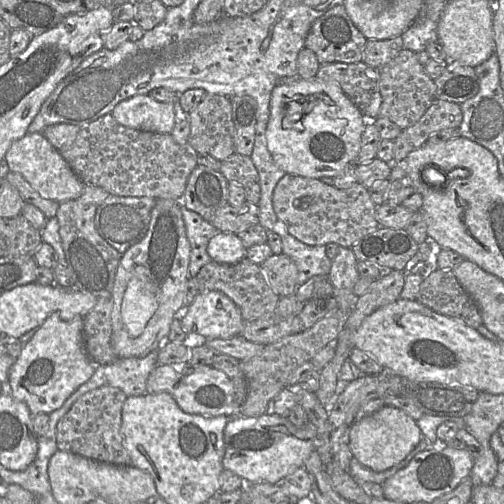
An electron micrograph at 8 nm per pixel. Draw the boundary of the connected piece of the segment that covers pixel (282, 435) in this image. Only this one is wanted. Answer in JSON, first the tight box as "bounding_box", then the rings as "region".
{"bounding_box":[223,414,316,485],"region":[[[275,414],[230,418],[224,429],[223,468],[240,476],[245,483],[279,485],[284,477],[303,467],[315,449],[315,436],[316,431],[309,422],[305,428],[297,428],[287,418]]]}

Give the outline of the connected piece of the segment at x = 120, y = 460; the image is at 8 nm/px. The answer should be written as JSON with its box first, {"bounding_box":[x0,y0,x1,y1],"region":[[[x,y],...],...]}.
{"bounding_box":[57,386,131,465],"region":[[[101,386],[81,395],[57,424],[58,450],[115,465],[131,465],[128,451],[123,445],[120,426],[126,394],[113,386]]]}

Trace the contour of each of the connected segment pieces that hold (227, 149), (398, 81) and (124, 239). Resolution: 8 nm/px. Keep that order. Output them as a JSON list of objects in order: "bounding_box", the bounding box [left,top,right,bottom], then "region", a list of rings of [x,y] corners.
[{"bounding_box":[187,94,235,161],"region":[[[207,94],[187,115],[190,122],[188,144],[202,155],[223,161],[235,153],[235,126],[230,98]]]},{"bounding_box":[378,48,436,130],"region":[[[403,48],[378,72],[382,98],[380,117],[389,119],[402,130],[414,125],[436,99],[435,83],[425,73],[424,66],[419,63],[416,53]]]},{"bounding_box":[95,195,156,255],"region":[[[111,195],[98,206],[95,226],[121,255],[146,236],[156,199]]]}]

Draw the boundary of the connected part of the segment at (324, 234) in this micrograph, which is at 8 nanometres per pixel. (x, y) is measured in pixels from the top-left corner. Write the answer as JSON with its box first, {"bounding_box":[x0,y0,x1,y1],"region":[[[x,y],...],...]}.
{"bounding_box":[273,173,380,248],"region":[[[286,173],[274,189],[273,208],[288,232],[311,246],[335,243],[351,248],[380,227],[376,219],[377,206],[371,200],[369,190],[360,183],[348,189],[338,189],[320,179]]]}

